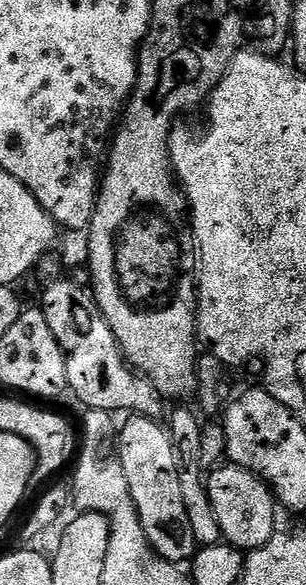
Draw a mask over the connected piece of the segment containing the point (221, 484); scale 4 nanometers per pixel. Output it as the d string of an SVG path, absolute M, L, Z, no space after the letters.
M231 462L221 463L211 471L212 473L206 476L206 487L223 543L239 549L244 554L266 546L266 542L270 542L278 532L278 527L276 528L278 505L267 482L249 468Z

